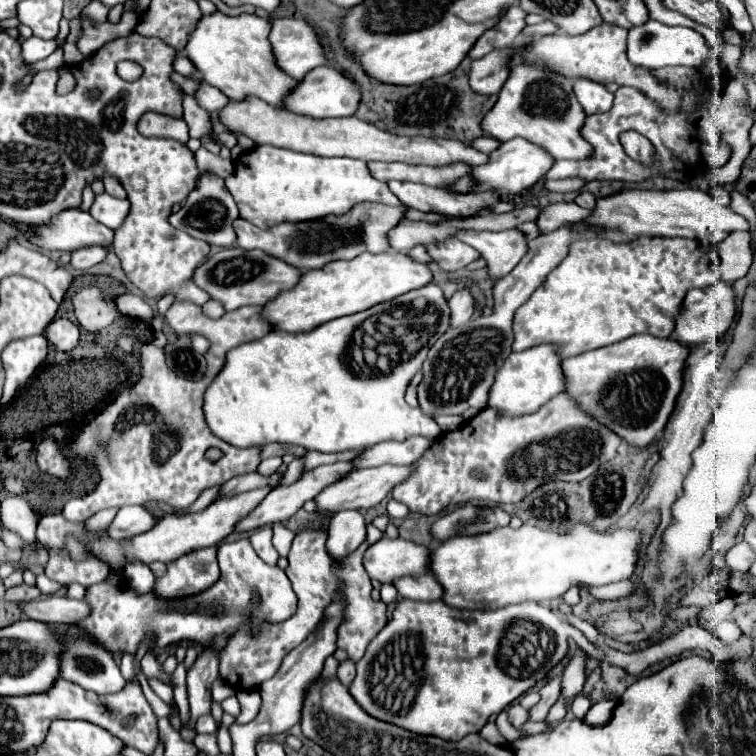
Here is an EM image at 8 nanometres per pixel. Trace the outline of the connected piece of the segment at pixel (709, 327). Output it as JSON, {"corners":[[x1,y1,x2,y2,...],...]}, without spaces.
{"corners":[[716,280,708,288,694,288,686,294,682,302,682,312,676,320,676,330,674,330,674,340,686,344,686,346,696,346,704,342,712,342,720,338,722,334,728,332,736,318,736,294,734,288,722,280]]}

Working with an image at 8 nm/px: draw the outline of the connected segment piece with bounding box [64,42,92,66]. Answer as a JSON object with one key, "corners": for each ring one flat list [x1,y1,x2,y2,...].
{"corners":[[66,42,66,44,64,44,64,60,66,60,66,64,70,64,70,66,78,66,80,62,92,60,92,56,80,54,80,50,74,46,74,42]]}

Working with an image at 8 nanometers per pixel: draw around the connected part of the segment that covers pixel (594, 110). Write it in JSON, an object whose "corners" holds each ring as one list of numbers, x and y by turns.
{"corners":[[576,78,574,88,576,88,574,94,586,114,600,114,600,112,610,110,614,94,608,92,604,84,598,84,586,78]]}

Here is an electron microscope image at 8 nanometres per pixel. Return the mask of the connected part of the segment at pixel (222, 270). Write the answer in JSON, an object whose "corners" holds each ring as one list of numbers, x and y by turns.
{"corners":[[222,248,210,256,202,266,194,270,194,284,206,290,214,300,220,300,226,310,236,310,240,306,258,304,274,300,280,292,290,290,298,284,302,270,292,264,264,254,262,250,242,250,242,248]]}

